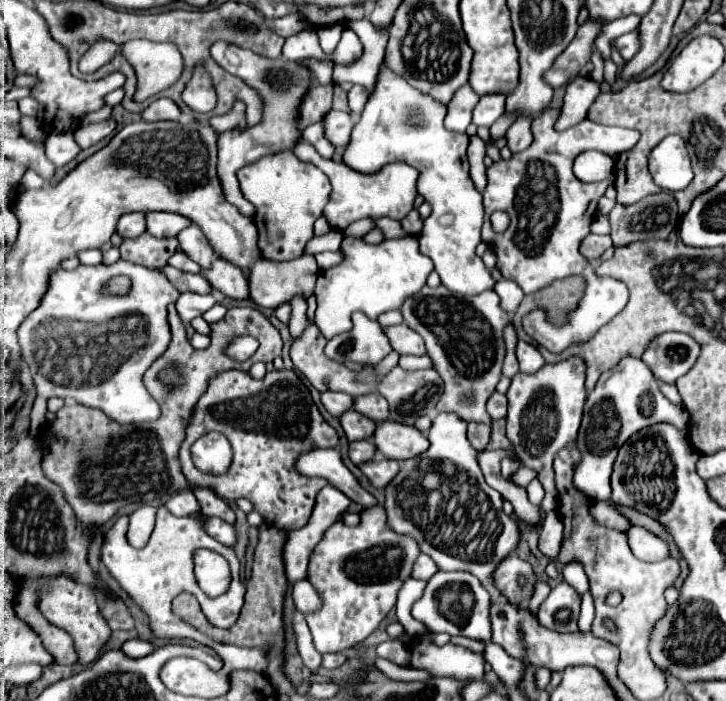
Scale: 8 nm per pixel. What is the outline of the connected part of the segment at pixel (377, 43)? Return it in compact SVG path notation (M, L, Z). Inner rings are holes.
M368 19L350 23L350 29L358 35L362 43L362 57L352 61L352 65L336 65L333 67L335 83L351 82L364 85L368 91L374 91L376 73L380 71L384 49L388 41L388 31L378 31L372 27Z

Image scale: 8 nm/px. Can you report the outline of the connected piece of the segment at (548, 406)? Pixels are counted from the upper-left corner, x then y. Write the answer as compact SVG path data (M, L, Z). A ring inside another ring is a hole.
M572 357L556 365L544 365L534 375L518 373L512 377L512 385L508 389L506 437L512 443L520 463L538 473L538 479L546 491L546 497L542 501L544 511L552 511L558 507L558 491L554 483L552 463L558 451L576 439L582 421L582 407L586 401L584 371L584 361Z

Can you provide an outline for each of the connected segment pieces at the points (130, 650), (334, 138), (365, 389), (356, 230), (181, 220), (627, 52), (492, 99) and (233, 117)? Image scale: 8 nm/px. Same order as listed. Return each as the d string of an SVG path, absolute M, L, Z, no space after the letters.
M132 639L132 641L126 641L122 645L122 653L130 659L140 659L140 657L146 657L154 651L154 645L152 643L146 643L146 641L140 641L140 639Z
M332 109L326 117L324 117L324 135L328 135L330 143L334 147L346 147L350 141L350 133L352 133L354 121L348 113L344 111L336 111Z
M308 323L306 325L306 331L300 335L300 337L294 337L292 339L292 347L290 347L290 357L292 357L292 363L294 367L318 389L318 391L344 391L352 397L356 395L366 395L366 393L374 393L376 391L376 383L378 383L378 377L374 373L374 367L364 367L360 373L354 373L350 371L346 365L340 365L340 363L334 363L330 361L326 355L324 355L324 345L326 345L326 339L322 337L322 333L318 331L316 323Z
M364 218L350 224L342 233L343 237L347 236L362 237L374 228L375 227L372 219Z
M164 211L146 213L146 231L154 237L176 237L190 223L192 223L190 219L176 213L164 213Z
M632 31L632 33L628 33L628 35L622 35L622 37L614 39L614 47L618 49L618 53L622 55L624 61L632 59L632 55L634 55L634 53L638 51L638 47L640 47L640 43L638 43L638 33Z
M504 93L482 95L478 105L474 107L474 123L478 127L480 125L490 127L504 113L504 103L506 103L506 95Z
M236 101L232 105L232 109L226 115L218 115L210 119L210 125L216 133L224 133L224 131L244 131L244 127L248 127L246 123L246 115L244 115L244 103Z

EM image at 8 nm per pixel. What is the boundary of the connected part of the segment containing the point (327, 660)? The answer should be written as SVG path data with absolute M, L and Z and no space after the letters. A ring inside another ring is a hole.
M324 653L320 667L324 667L324 669L336 669L336 667L340 667L344 661L346 661L346 657L344 657L342 653Z

